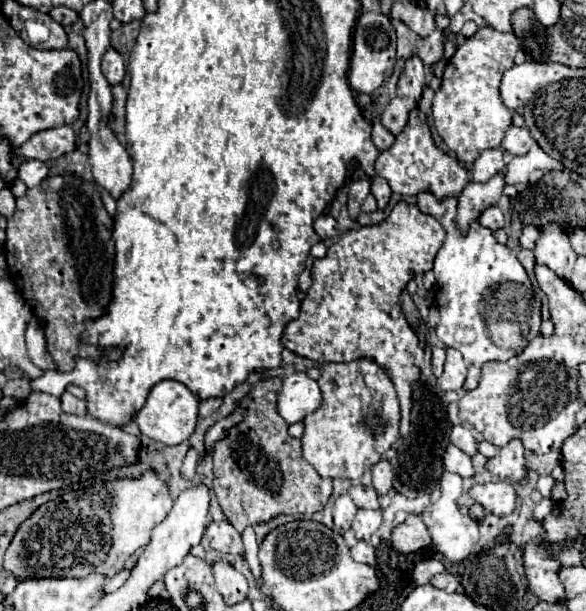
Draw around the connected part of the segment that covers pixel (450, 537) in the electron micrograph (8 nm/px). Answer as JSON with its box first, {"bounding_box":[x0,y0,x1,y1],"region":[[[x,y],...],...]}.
{"bounding_box":[422,472,479,562],"region":[[[446,472],[440,480],[440,488],[442,488],[442,496],[438,502],[428,506],[422,512],[423,522],[430,532],[432,549],[435,553],[442,554],[447,560],[452,562],[460,562],[468,556],[474,554],[479,548],[479,525],[475,520],[467,520],[467,516],[463,517],[460,513],[456,500],[462,494],[462,478],[458,474],[450,474]]]}

